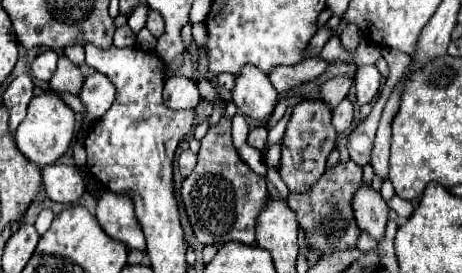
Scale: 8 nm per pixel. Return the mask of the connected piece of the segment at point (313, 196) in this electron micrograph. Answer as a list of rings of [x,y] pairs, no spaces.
[[[354,161],[338,163],[334,169],[326,171],[320,181],[306,193],[290,193],[288,207],[296,213],[300,227],[306,233],[306,241],[312,249],[318,249],[320,253],[330,253],[336,249],[350,249],[356,247],[356,239],[360,229],[354,223],[352,209],[350,209],[350,197],[344,197],[346,191],[352,191],[362,181],[362,168]]]

